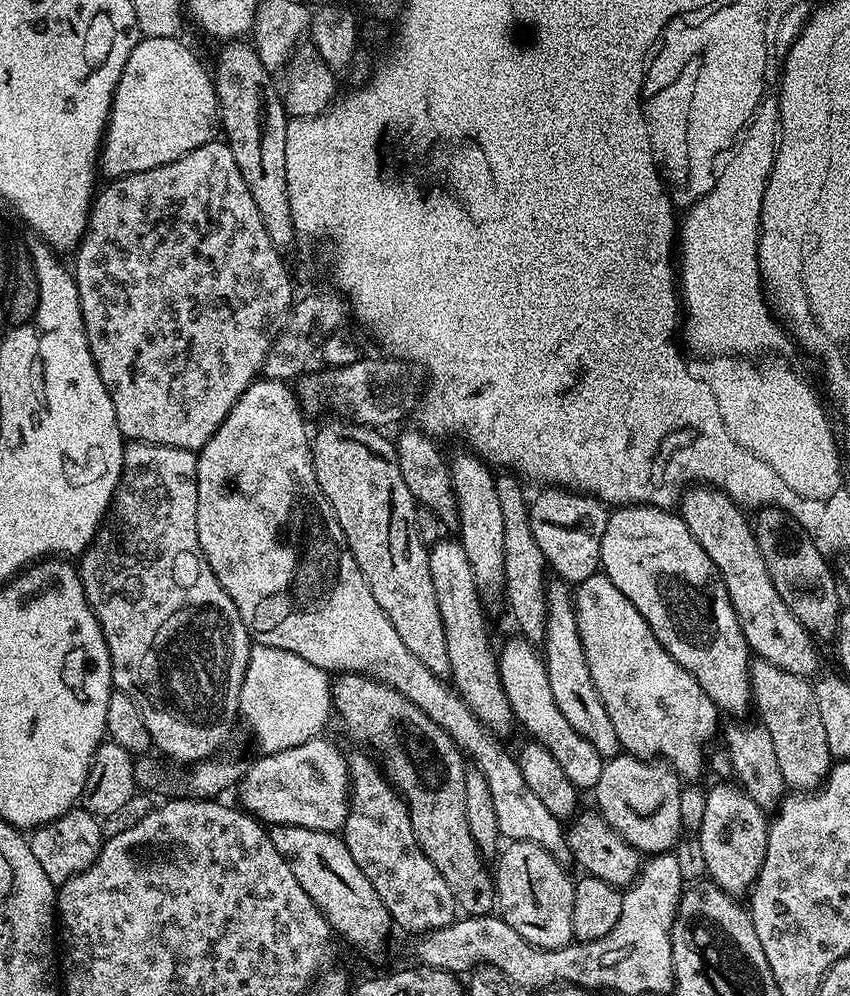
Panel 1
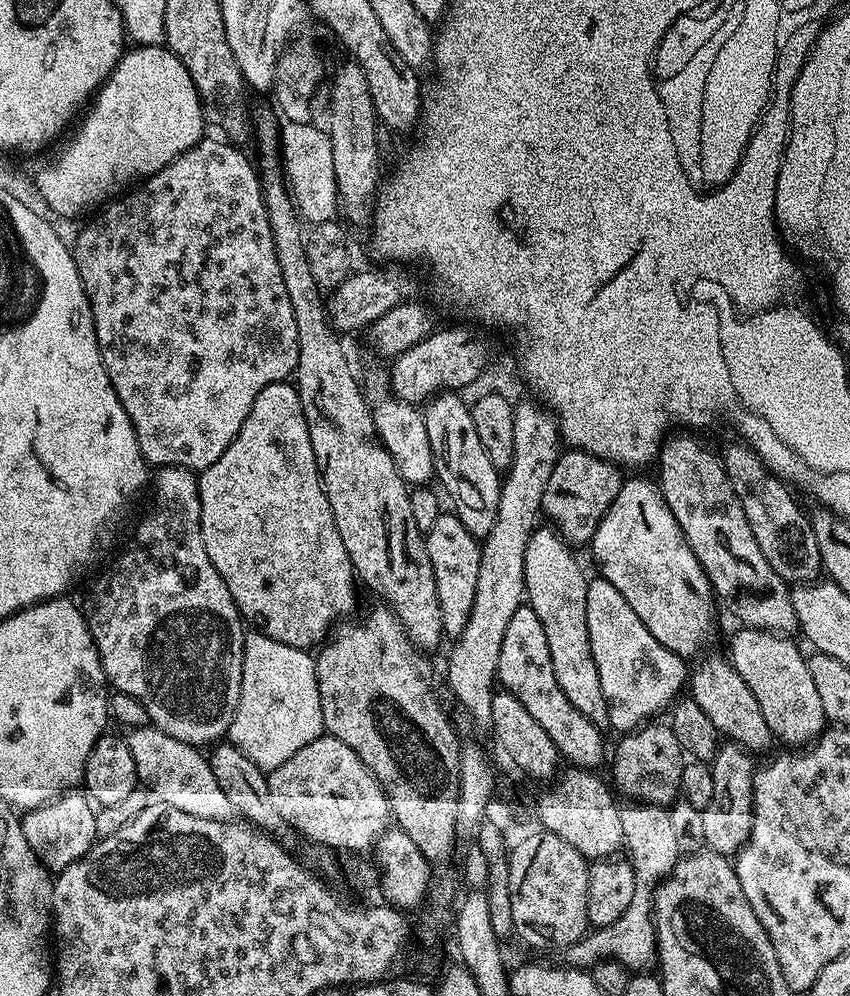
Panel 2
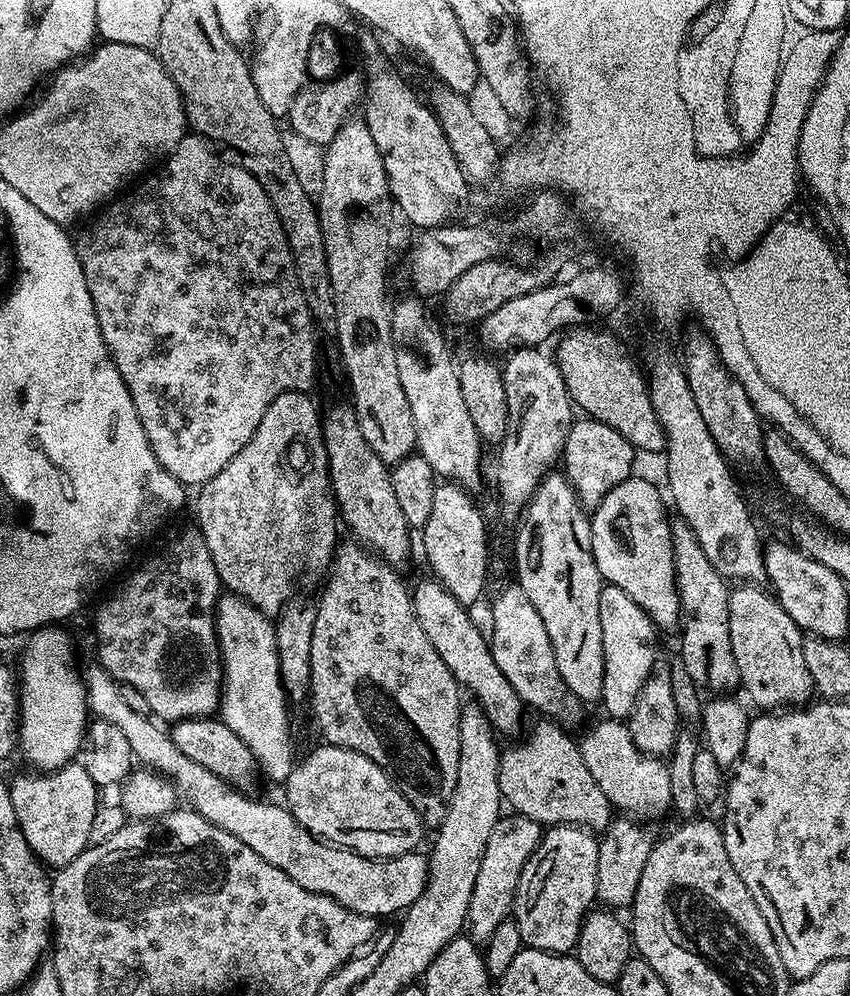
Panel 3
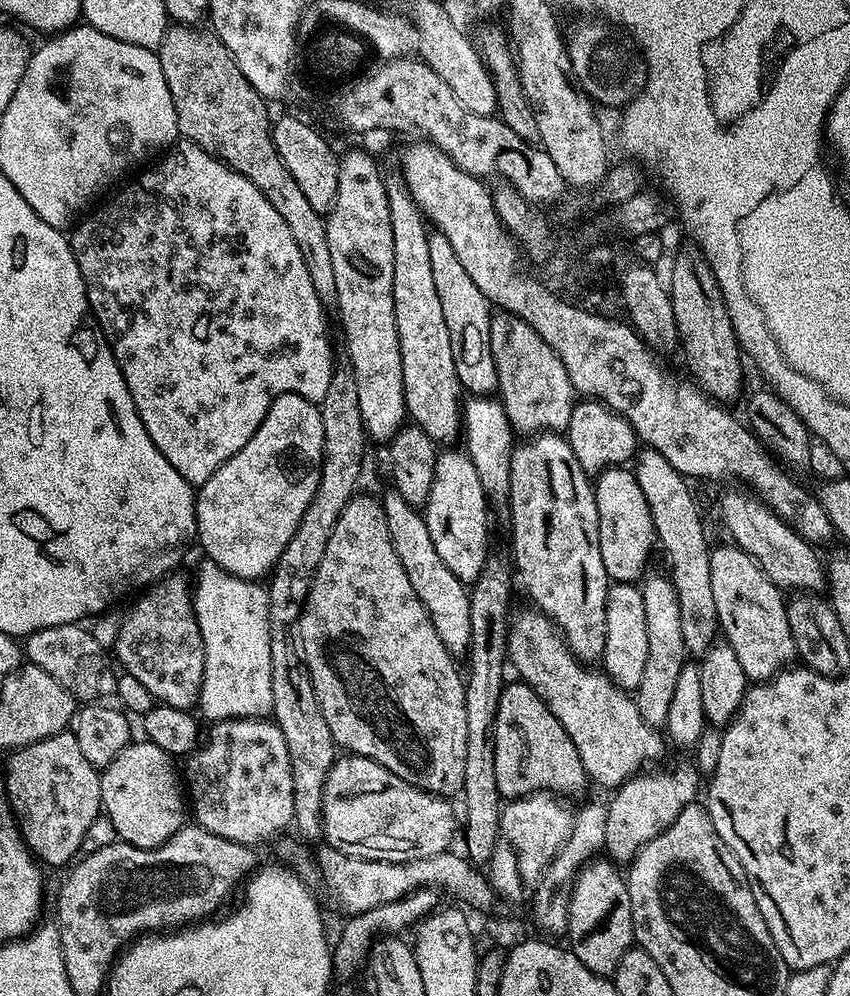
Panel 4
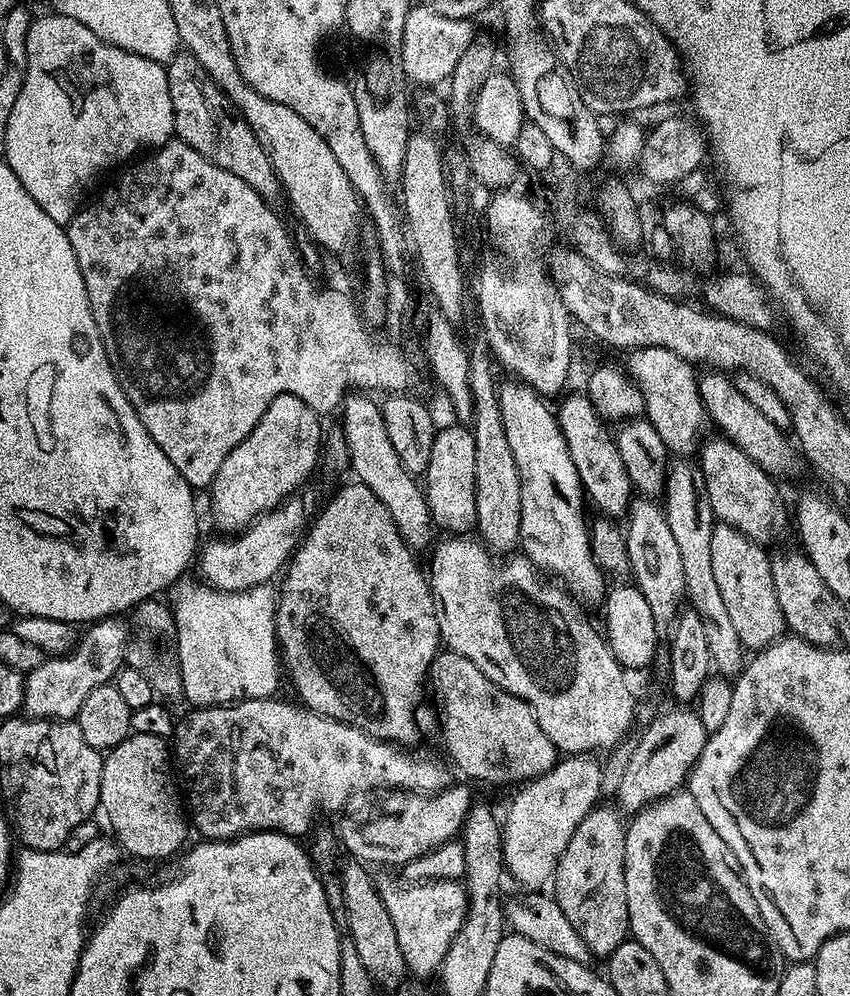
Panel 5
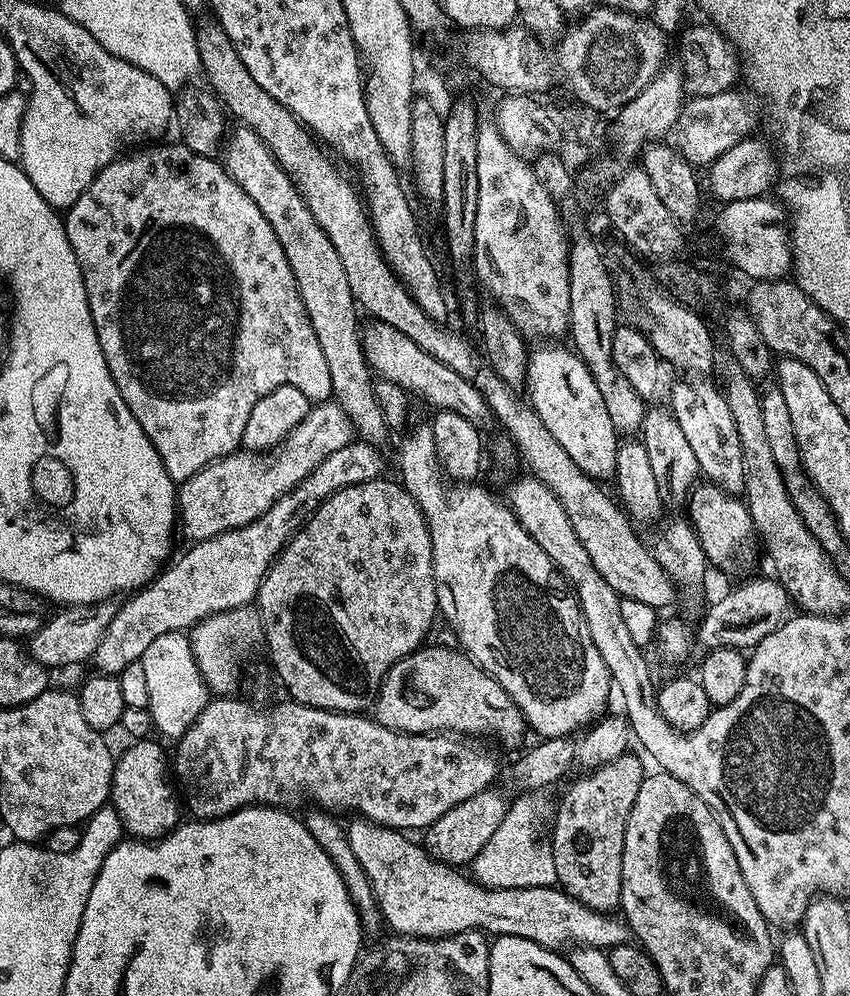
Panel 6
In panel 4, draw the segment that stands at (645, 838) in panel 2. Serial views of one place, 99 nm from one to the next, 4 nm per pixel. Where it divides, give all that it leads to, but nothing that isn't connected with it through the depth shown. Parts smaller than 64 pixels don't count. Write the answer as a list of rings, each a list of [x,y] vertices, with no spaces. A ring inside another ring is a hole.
[[[539,610],[520,612],[511,617],[508,625],[507,663],[516,667],[516,672],[523,683],[530,687],[546,702],[550,714],[562,722],[562,730],[570,734],[570,742],[574,742],[574,750],[578,750],[578,758],[582,758],[582,766],[586,770],[589,781],[593,785],[601,784],[607,790],[615,790],[625,784],[632,776],[637,775],[645,767],[644,760],[656,762],[666,748],[666,740],[657,729],[650,727],[638,714],[635,699],[625,689],[619,688],[603,671],[589,666],[574,655],[568,643],[560,634],[560,629],[552,623],[552,619]]]

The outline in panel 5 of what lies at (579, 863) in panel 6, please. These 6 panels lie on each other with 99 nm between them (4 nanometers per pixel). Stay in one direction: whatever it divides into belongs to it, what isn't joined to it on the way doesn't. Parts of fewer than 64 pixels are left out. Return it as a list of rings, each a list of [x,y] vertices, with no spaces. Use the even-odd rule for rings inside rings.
[[[597,806],[586,814],[586,818],[582,818],[582,822],[578,822],[578,830],[574,830],[570,842],[566,842],[566,850],[562,850],[562,858],[556,864],[554,873],[554,885],[556,884],[554,895],[558,906],[562,906],[562,914],[566,914],[570,926],[578,930],[582,942],[586,942],[589,953],[600,958],[607,958],[611,952],[618,950],[618,946],[622,946],[622,942],[630,936],[624,873],[626,820],[623,820],[625,817],[615,807],[612,808]]]

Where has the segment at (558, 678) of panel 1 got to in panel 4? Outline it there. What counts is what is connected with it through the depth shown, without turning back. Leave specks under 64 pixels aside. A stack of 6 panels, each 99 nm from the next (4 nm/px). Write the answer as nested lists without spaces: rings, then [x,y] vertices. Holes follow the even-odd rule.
[[[542,432],[532,434],[527,437],[525,444],[517,443],[512,450],[510,458],[510,494],[508,495],[508,511],[507,515],[512,516],[512,552],[511,559],[514,561],[514,572],[524,583],[524,588],[528,591],[528,596],[533,600],[535,607],[544,615],[552,619],[552,623],[560,629],[561,636],[568,643],[570,651],[576,657],[585,662],[596,662],[604,655],[604,647],[606,646],[606,594],[610,577],[606,566],[602,566],[602,554],[600,553],[600,535],[598,534],[598,506],[596,505],[596,494],[594,491],[593,481],[590,479],[589,473],[582,470],[582,466],[578,466],[578,458],[574,458],[574,454],[570,450],[567,439],[563,435],[555,432]]]

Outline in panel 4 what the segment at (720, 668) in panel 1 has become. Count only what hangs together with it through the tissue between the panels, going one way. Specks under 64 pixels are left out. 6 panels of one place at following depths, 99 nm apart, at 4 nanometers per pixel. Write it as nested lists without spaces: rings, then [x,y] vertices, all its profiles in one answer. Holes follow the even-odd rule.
[[[624,466],[608,468],[595,477],[594,491],[602,566],[606,566],[613,581],[639,581],[645,575],[644,567],[652,556],[652,544],[654,548],[657,539],[650,506],[646,502],[646,494],[642,494],[642,486],[638,486],[635,471]]]

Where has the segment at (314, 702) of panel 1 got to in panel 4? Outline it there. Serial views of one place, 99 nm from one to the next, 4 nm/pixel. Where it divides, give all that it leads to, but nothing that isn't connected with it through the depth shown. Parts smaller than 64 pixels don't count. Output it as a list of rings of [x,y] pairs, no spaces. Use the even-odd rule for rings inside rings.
[[[205,559],[194,576],[192,605],[204,643],[204,673],[198,712],[208,722],[264,718],[272,711],[270,694],[270,630],[268,629],[268,590],[263,583],[243,580]]]

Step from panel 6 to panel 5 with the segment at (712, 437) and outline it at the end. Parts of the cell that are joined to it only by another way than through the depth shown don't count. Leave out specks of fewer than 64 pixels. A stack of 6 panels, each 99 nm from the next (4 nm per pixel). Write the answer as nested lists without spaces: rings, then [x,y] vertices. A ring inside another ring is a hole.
[[[705,439],[698,452],[698,467],[704,474],[704,493],[708,496],[712,512],[719,523],[729,524],[757,544],[768,546],[790,524],[790,512],[784,509],[784,500],[776,489],[777,481],[767,476],[762,467],[756,465],[732,440],[719,439]]]

